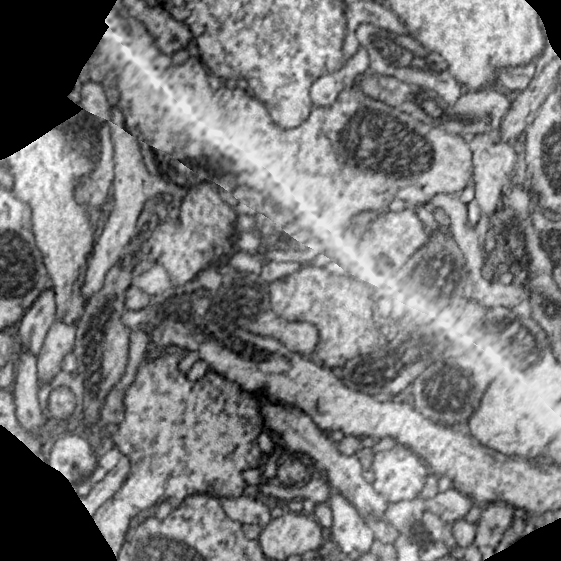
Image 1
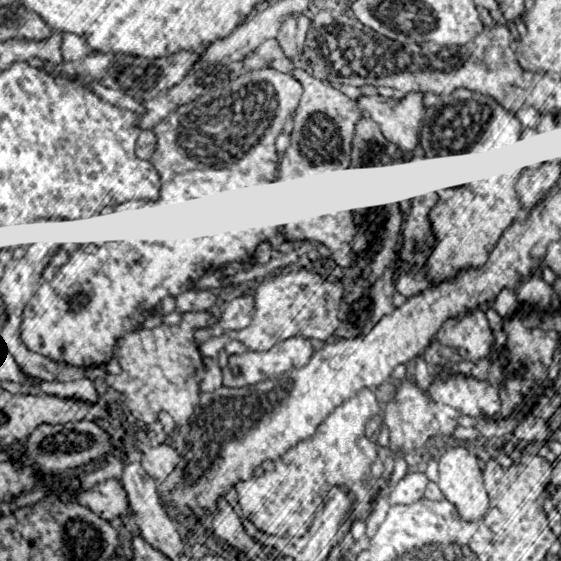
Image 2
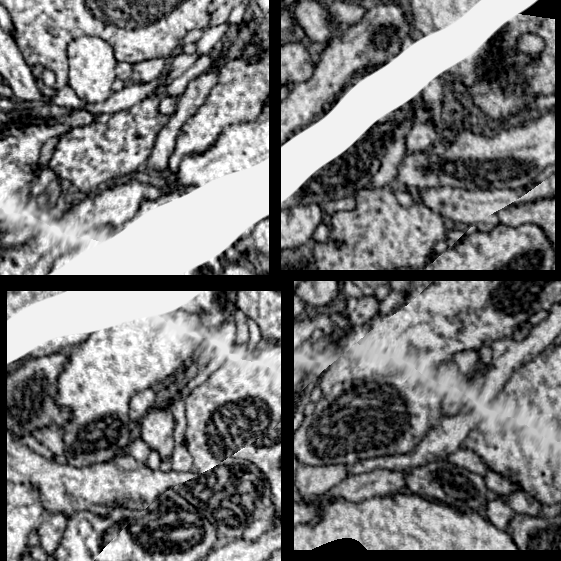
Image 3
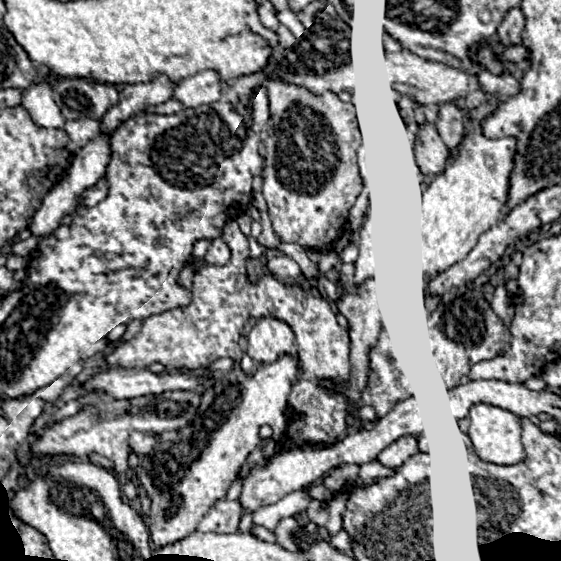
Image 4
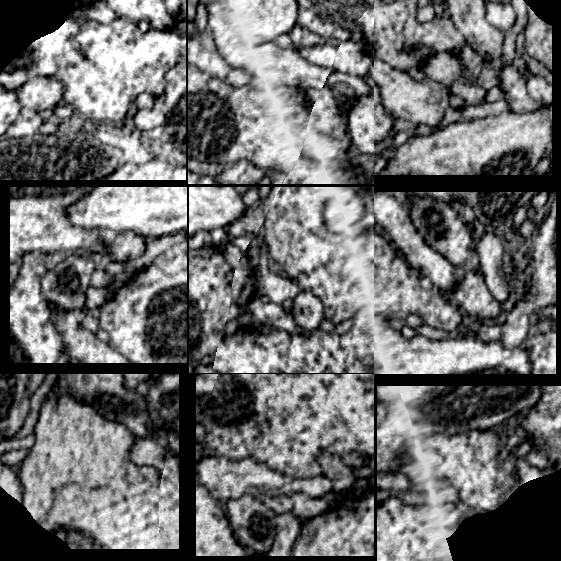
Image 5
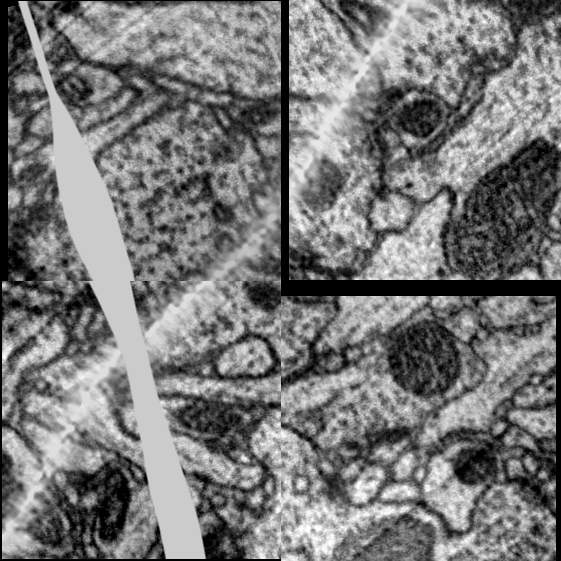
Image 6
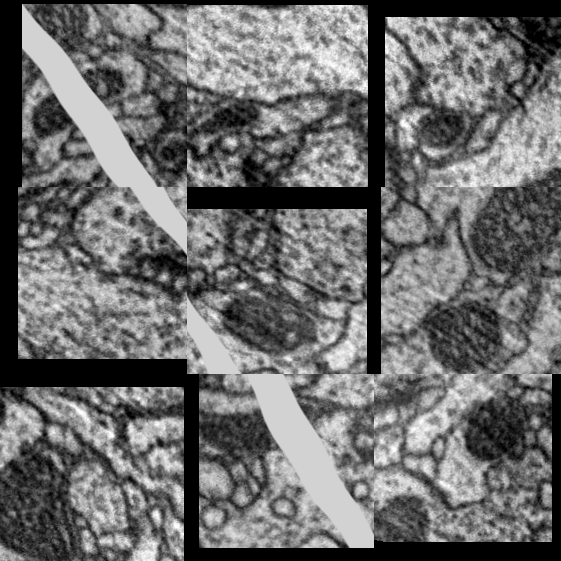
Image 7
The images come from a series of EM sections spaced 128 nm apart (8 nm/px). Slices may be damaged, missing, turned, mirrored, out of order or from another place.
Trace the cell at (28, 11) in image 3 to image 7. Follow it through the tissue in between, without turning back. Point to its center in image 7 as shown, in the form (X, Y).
(406, 536)

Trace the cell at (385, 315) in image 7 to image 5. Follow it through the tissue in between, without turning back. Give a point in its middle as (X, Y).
(154, 197)

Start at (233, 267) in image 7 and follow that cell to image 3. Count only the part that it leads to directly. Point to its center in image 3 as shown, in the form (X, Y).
(360, 310)

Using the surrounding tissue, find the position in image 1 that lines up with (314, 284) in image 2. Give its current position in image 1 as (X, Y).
(357, 317)

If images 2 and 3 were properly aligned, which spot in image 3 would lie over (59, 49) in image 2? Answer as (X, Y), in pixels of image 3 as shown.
(514, 517)

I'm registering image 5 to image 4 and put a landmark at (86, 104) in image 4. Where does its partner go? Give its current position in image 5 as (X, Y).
(253, 511)

